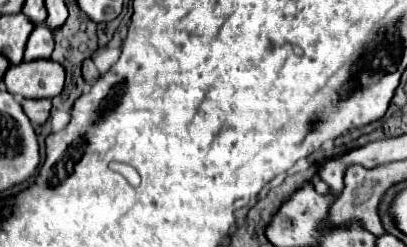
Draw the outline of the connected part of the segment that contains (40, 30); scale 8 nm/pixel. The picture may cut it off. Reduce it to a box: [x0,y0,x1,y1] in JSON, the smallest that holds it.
[24,25,54,61]

